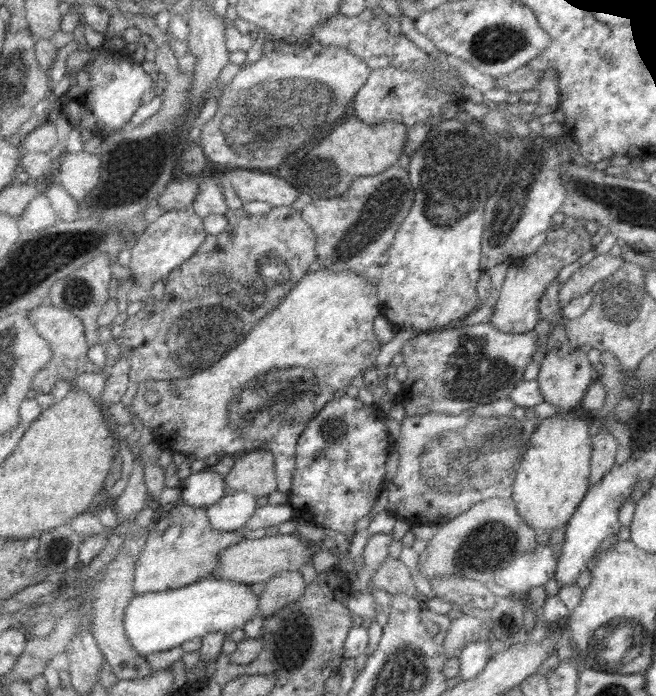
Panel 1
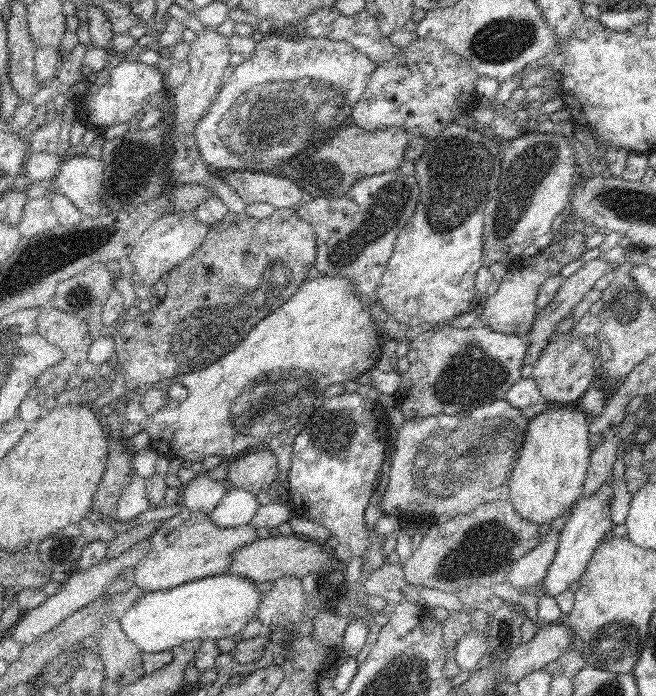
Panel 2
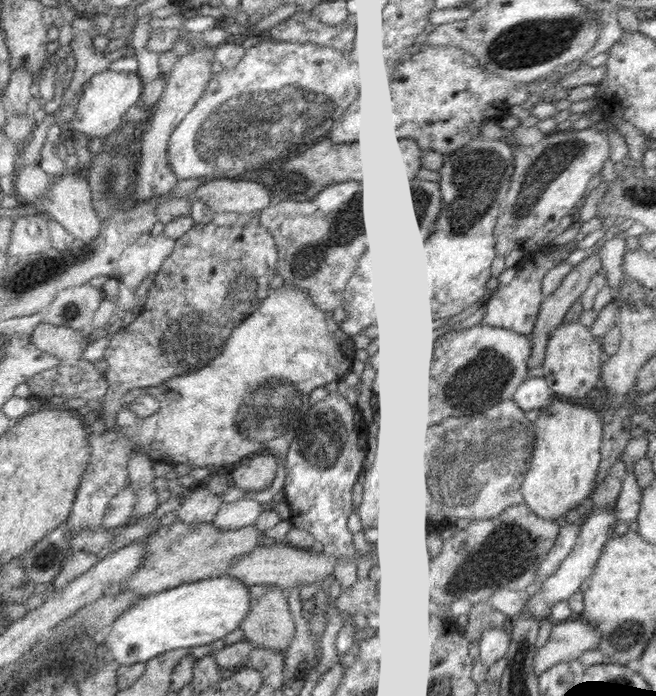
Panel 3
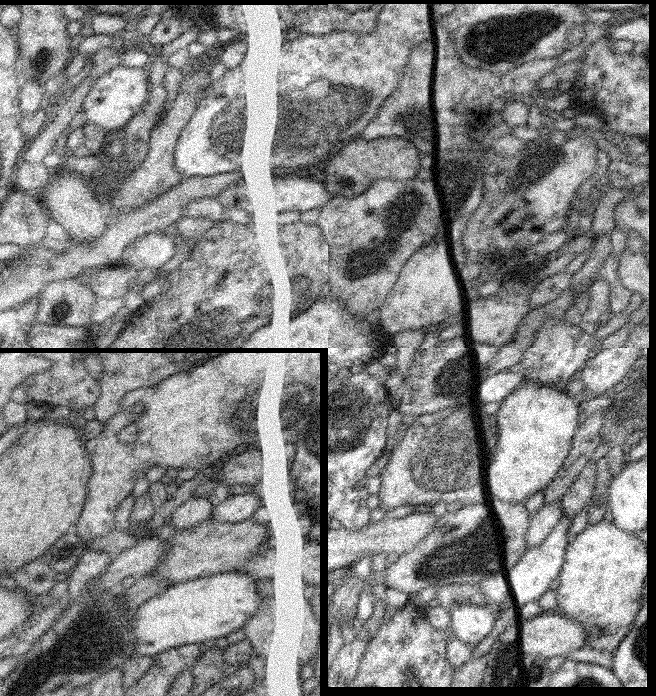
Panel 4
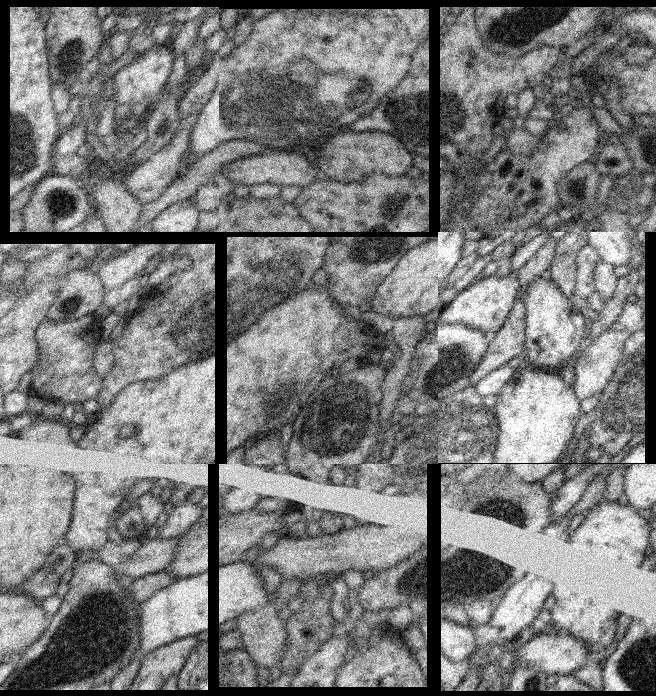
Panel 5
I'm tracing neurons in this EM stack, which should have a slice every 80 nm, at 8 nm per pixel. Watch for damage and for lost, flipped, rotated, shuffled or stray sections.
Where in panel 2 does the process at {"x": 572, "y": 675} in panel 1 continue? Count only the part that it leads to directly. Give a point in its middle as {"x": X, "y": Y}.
{"x": 559, "y": 695}

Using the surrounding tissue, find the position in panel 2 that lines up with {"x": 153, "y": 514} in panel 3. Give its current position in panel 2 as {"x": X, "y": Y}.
{"x": 162, "y": 510}

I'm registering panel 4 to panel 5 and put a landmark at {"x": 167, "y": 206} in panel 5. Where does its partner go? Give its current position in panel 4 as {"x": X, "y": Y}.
{"x": 138, "y": 233}

